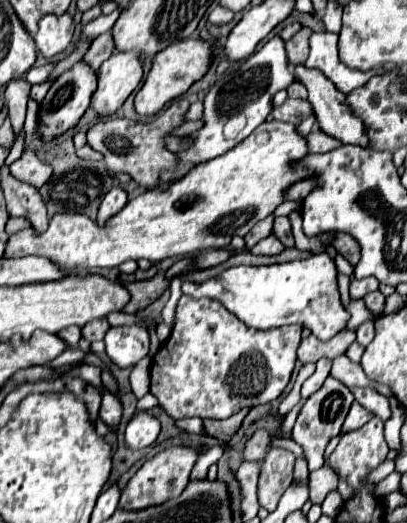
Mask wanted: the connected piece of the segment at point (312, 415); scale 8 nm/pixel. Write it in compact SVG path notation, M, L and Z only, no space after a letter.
M328 376L324 380L322 388L316 390L310 398L306 398L302 402L302 410L300 410L300 414L296 418L296 424L294 424L294 430L292 430L292 438L302 446L304 458L306 458L310 470L318 470L318 468L324 466L326 446L340 432L342 422L344 422L344 418L346 418L346 414L352 406L352 400L354 400L354 394L350 392L350 388L346 388L340 380Z

